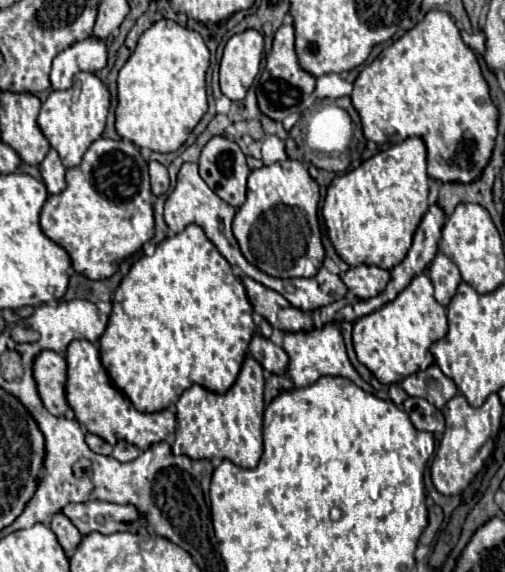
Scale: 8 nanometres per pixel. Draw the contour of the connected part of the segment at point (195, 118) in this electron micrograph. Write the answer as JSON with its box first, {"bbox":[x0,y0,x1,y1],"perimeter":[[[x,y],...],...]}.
{"bbox":[116,20,210,152],"perimeter":[[[174,20],[154,22],[138,40],[132,56],[118,72],[118,106],[116,106],[116,132],[128,138],[140,148],[154,152],[176,152],[190,136],[192,128],[206,112],[206,70],[210,64],[210,52],[202,36],[194,30],[178,26]]]}

